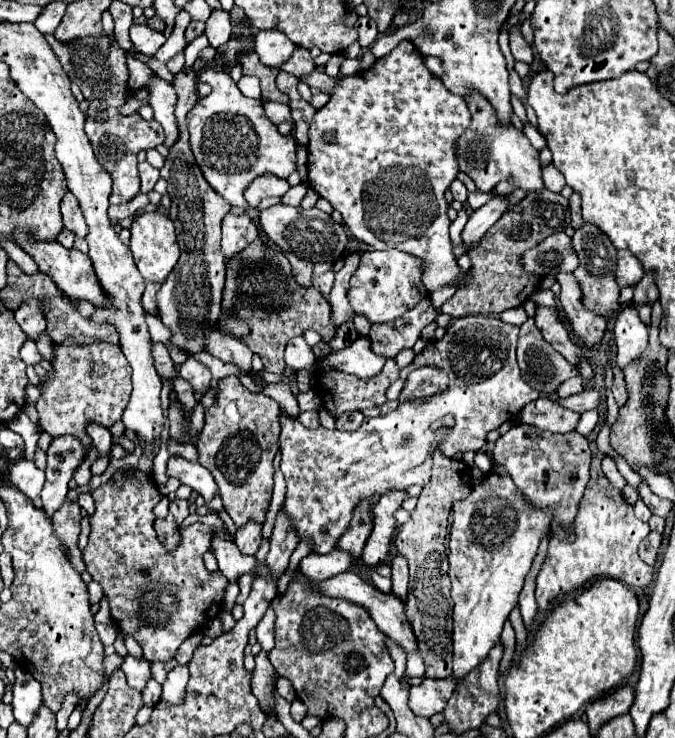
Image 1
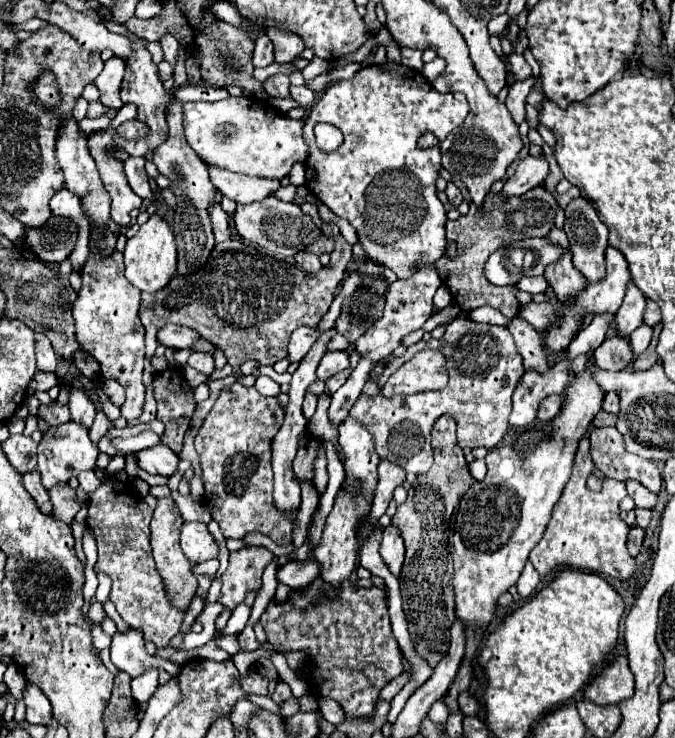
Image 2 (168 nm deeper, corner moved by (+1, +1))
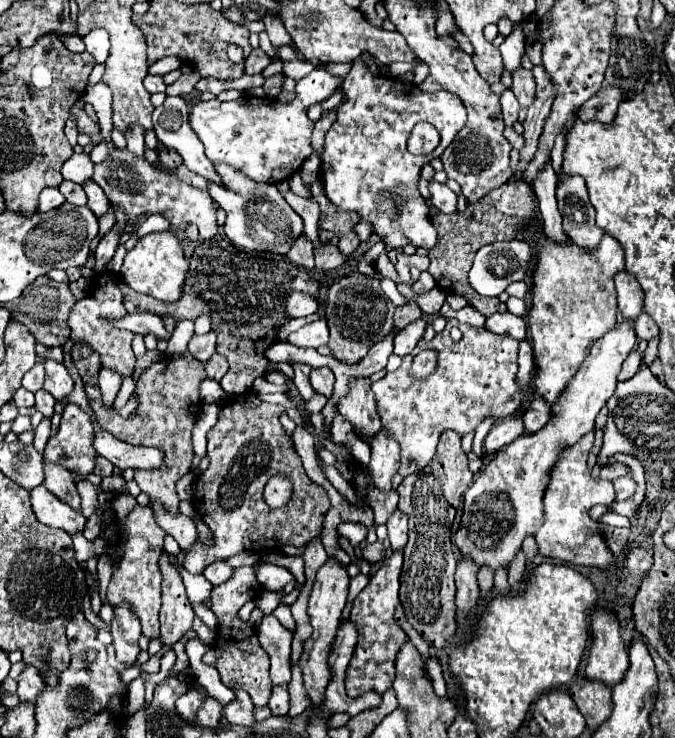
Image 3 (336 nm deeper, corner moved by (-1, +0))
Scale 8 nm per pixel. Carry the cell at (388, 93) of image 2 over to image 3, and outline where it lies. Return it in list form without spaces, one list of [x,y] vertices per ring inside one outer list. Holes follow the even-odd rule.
[[[362,58],[354,60],[340,90],[346,102],[336,108],[336,120],[326,132],[320,152],[320,180],[326,198],[338,210],[356,212],[360,220],[370,222],[378,240],[386,244],[386,252],[402,250],[406,244],[432,250],[438,244],[438,232],[430,218],[430,206],[418,192],[420,170],[438,158],[464,128],[466,106],[456,94],[424,92],[416,84],[400,86],[396,78],[372,74],[364,70]],[[418,122],[430,122],[440,132],[440,144],[432,154],[414,156],[406,150],[406,140]]]

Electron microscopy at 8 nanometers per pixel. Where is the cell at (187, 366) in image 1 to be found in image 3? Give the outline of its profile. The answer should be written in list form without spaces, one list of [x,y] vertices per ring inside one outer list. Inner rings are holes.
[[[214,332],[204,334],[204,336],[194,336],[190,340],[188,348],[190,348],[190,354],[194,358],[198,358],[200,362],[206,364],[216,354],[216,338],[214,338]]]

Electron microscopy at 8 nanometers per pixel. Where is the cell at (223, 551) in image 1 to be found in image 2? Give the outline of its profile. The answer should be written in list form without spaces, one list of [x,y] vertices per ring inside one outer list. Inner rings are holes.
[[[184,523],[182,533],[180,533],[180,547],[184,555],[190,561],[208,561],[208,559],[218,559],[218,545],[214,543],[214,537],[208,533],[204,523]]]

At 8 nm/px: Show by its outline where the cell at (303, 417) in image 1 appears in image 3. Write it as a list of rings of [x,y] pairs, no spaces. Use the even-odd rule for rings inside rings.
[[[292,364],[292,366],[294,366],[294,372],[296,372],[294,386],[298,388],[302,400],[308,402],[316,394],[312,384],[310,384],[310,370],[312,370],[312,366],[308,366],[308,364]]]

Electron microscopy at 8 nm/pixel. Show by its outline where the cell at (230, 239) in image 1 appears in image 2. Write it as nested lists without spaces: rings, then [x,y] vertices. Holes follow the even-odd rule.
[[[210,205],[208,213],[210,213],[210,221],[212,221],[216,241],[230,239],[230,217],[222,211],[222,207],[220,205]]]

